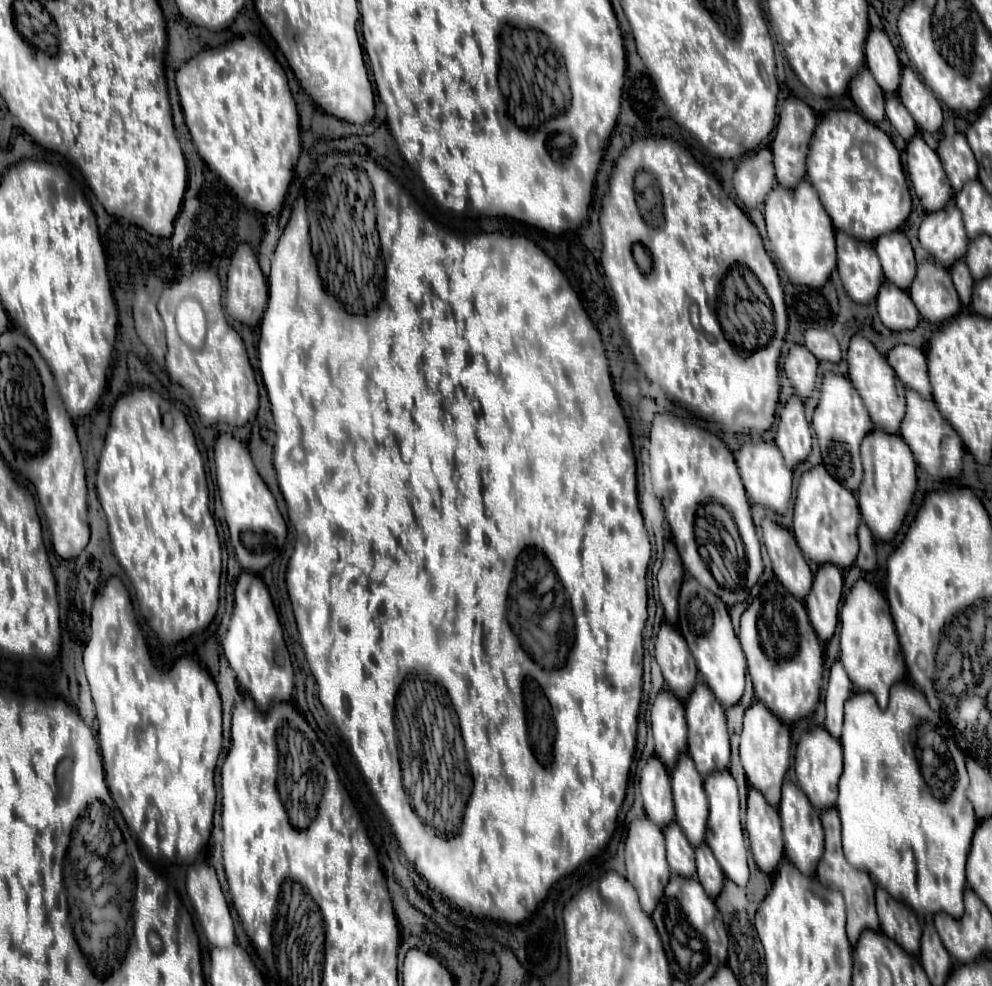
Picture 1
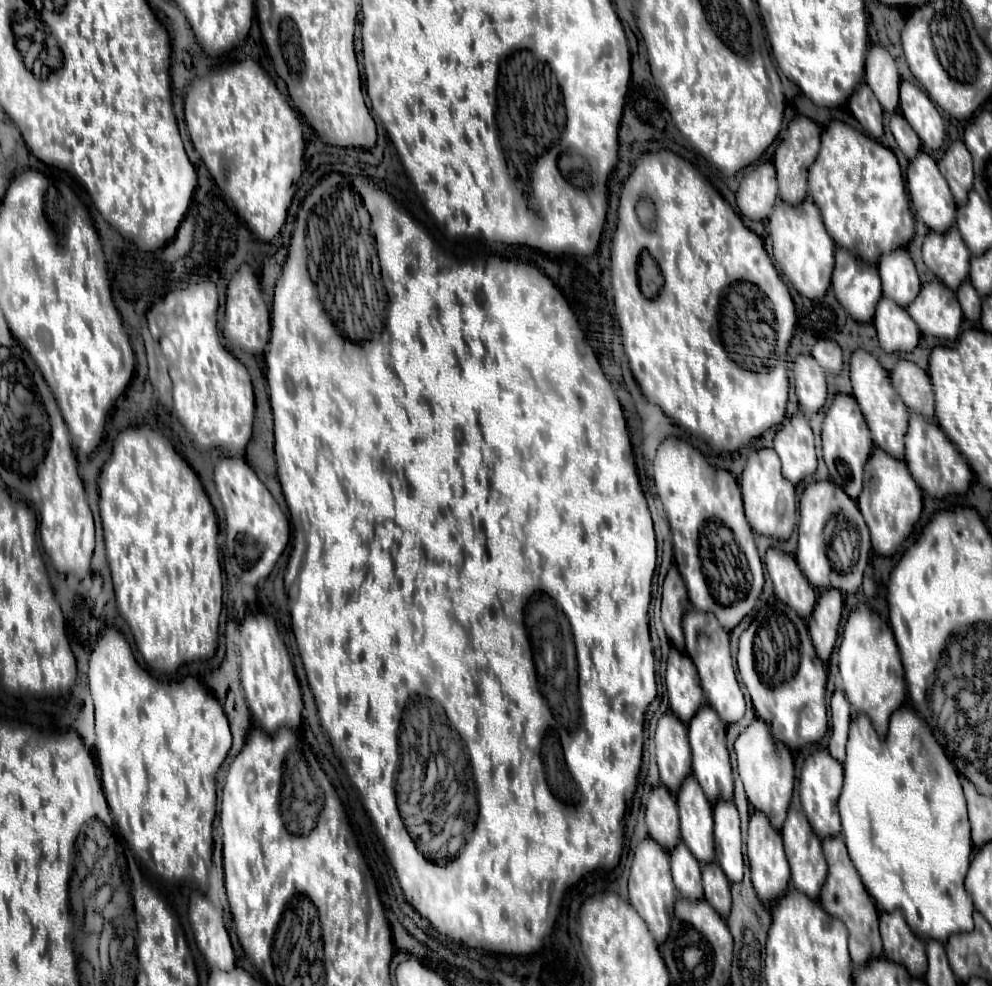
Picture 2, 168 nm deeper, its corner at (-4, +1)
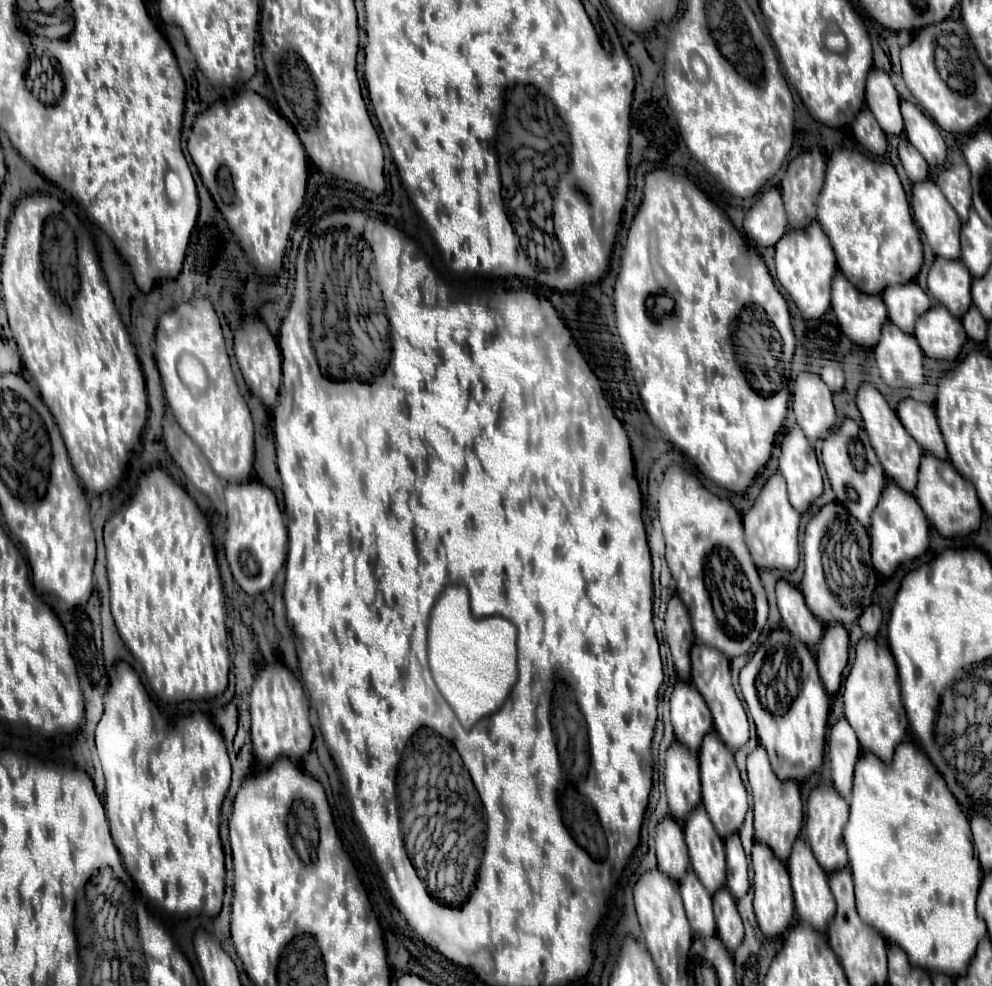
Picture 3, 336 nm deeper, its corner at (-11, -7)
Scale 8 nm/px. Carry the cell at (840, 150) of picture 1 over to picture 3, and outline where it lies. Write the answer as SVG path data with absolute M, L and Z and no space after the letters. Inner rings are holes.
M834 149L828 157L824 185L816 203L818 223L830 237L840 271L864 293L882 293L888 285L912 281L922 265L922 241L910 205L892 163L876 161L858 149Z

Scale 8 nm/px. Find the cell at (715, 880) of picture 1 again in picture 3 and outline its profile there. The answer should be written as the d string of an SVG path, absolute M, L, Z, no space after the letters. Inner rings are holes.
M726 887L718 889L714 895L714 909L716 909L716 933L726 945L728 951L734 951L744 939L744 925L742 917L736 909L736 899L728 893Z

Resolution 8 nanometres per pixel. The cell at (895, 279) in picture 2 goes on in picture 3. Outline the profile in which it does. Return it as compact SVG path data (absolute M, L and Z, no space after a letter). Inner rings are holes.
M916 281L890 285L888 289L884 289L882 299L888 307L888 319L906 333L912 333L916 319L930 309L930 299Z

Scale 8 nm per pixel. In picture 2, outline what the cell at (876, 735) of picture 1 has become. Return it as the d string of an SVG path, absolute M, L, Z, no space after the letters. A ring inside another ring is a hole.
M901 707L901 709L897 709L897 713L893 715L893 721L889 723L889 737L885 741L881 741L877 737L877 733L873 733L873 725L869 725L869 721L865 721L865 717L855 717L853 725L849 729L847 759L843 763L843 769L845 769L845 785L843 785L843 791L839 797L839 815L841 815L841 827L843 827L841 835L843 835L843 841L847 845L849 857L851 857L851 861L853 861L853 865L861 877L865 891L875 901L875 907L881 913L901 911L905 915L909 929L921 939L935 939L939 943L947 943L947 939L955 933L973 931L973 899L969 897L969 893L965 891L965 885L963 885L965 873L967 873L969 863L971 863L971 851L973 851L973 843L969 841L969 817L967 817L966 799L963 797L961 779L957 777L957 771L953 769L953 765L949 765L949 759L945 757L943 749L939 747L930 727L921 717L917 717L917 711L913 711L909 707Z

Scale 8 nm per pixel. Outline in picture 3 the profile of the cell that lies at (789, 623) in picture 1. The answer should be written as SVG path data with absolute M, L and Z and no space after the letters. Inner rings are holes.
M778 627L774 629L768 639L758 647L746 667L740 671L740 689L748 711L756 723L758 741L766 747L770 755L770 763L778 779L794 779L802 781L810 773L814 773L822 765L824 747L826 747L826 721L830 711L830 695L826 693L812 651L806 645L800 645L796 637L788 633L788 629ZM764 661L772 661L772 691L778 691L778 699L788 709L782 715L770 713L762 707L758 691L756 691L756 675L760 673ZM784 695L784 699L782 699Z

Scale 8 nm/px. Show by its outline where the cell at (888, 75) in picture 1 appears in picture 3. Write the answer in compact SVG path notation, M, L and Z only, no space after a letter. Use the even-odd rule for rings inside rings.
M872 69L868 73L866 103L886 135L902 135L904 121L900 113L900 97L886 71Z

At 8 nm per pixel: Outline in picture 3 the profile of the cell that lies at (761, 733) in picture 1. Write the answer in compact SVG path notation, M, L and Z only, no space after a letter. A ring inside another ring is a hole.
M758 745L746 759L748 769L748 781L752 787L752 799L754 799L754 837L760 843L766 843L772 847L772 851L786 861L792 849L794 839L800 833L804 811L802 811L802 799L800 799L800 787L796 781L780 781L776 773L772 773L768 753L762 745Z

